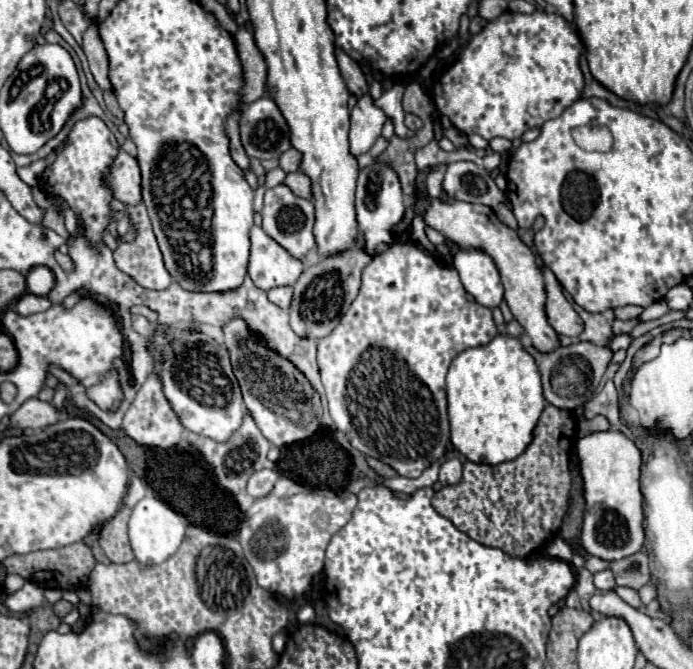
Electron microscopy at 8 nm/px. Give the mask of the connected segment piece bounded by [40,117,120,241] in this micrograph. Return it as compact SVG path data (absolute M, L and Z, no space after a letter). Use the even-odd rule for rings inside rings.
M88 117L78 121L70 129L66 139L54 149L56 159L44 169L40 177L42 187L50 195L60 195L68 201L68 205L78 215L84 235L94 237L94 241L102 241L102 231L108 227L112 193L110 189L106 189L102 177L106 175L106 169L110 167L110 161L114 161L118 151L120 147L116 143L116 137L106 127L106 123L100 117Z

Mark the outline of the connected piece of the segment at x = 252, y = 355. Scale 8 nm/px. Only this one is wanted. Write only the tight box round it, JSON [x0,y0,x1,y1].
[222,317,322,447]

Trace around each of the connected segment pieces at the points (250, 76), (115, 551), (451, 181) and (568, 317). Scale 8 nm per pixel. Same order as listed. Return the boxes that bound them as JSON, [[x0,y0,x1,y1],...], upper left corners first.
[[234,23,266,105],[98,505,134,563],[442,161,506,207],[544,269,584,337]]

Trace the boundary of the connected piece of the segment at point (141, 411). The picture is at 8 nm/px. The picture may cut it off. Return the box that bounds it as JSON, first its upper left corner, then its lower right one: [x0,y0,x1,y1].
[122,361,182,449]

